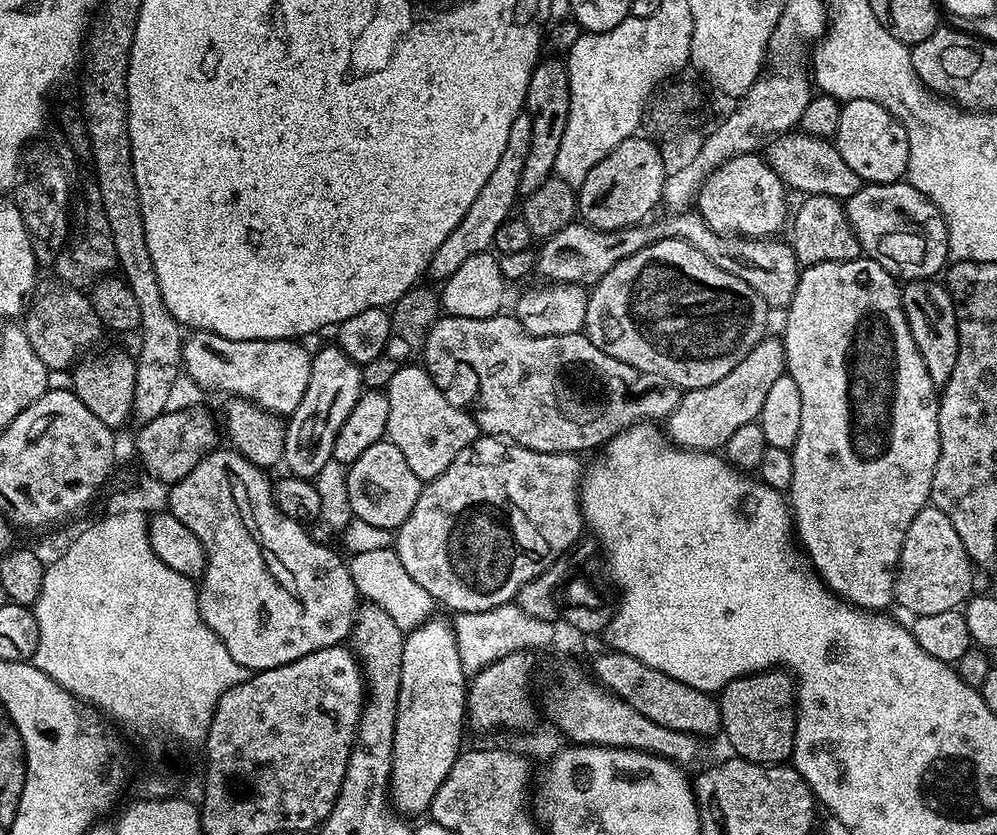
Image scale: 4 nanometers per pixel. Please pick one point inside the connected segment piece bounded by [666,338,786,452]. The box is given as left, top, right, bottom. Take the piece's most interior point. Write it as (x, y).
(705, 417)

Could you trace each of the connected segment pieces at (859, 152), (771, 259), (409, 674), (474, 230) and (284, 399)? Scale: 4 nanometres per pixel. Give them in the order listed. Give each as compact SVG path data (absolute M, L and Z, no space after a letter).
M848 100L840 109L840 121L834 137L834 143L838 154L842 154L846 166L858 174L865 184L894 184L903 181L908 174L910 162L910 138L906 134L904 124L890 110L878 106L878 102L869 100Z
M685 210L665 215L661 224L645 223L635 228L619 228L618 230L598 230L583 222L573 222L564 229L549 236L538 248L536 272L544 275L543 279L557 284L596 284L622 258L630 258L638 250L654 240L675 238L693 244L706 258L710 258L722 270L742 278L746 286L750 286L763 298L769 309L787 309L794 298L794 290L800 281L802 266L797 262L791 243L780 241L780 238L753 238L751 236L730 236L716 232L704 221L695 210Z
M433 618L407 633L402 650L402 682L398 690L396 707L396 725L394 726L394 750L392 751L392 782L390 799L392 807L405 817L413 818L419 812L427 813L432 807L434 794L438 786L450 774L461 747L460 739L466 729L466 705L468 702L468 685L462 658L458 658L458 642L447 619Z
M521 114L518 118L514 118L514 126L510 126L510 139L506 141L506 151L498 161L498 166L494 166L494 174L486 178L486 186L482 186L470 210L466 210L462 222L454 226L450 238L446 238L446 242L438 246L434 258L430 258L427 271L429 277L433 276L438 282L445 282L458 270L462 262L469 260L474 254L482 254L493 247L492 239L494 234L498 234L498 226L502 226L502 222L513 215L512 207L517 207L522 182L522 166L526 166L526 154L530 154L531 137L532 117Z
M193 331L184 341L182 368L186 376L208 392L240 396L284 418L302 402L312 357L296 340L231 340L213 332Z

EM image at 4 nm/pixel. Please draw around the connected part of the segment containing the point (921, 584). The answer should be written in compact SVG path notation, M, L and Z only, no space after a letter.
M925 506L910 522L902 542L900 565L896 567L894 600L913 617L922 614L942 614L942 610L959 609L973 595L974 565L962 546L962 538L942 510Z

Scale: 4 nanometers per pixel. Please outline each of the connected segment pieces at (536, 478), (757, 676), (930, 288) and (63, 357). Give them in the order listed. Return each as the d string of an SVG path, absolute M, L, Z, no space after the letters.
M481 435L474 442L470 442L470 446L466 446L466 450L462 450L462 454L458 454L458 458L454 458L454 462L450 462L450 466L446 466L442 474L438 474L438 478L427 481L421 487L418 502L414 502L410 518L406 518L406 522L402 522L402 526L395 533L394 547L398 558L402 558L402 566L406 566L410 578L414 578L414 582L418 582L418 586L422 586L422 590L426 590L426 594L430 594L437 605L444 607L445 604L446 607L452 608L453 613L490 610L494 606L513 603L518 590L522 590L522 586L526 586L530 578L538 578L542 570L550 567L571 544L581 539L583 532L580 531L585 531L579 493L582 483L582 464L580 468L576 460L579 459L570 452L539 452L523 448L521 444L505 442L495 436Z
M787 671L753 672L751 676L732 680L719 693L718 699L722 736L728 739L739 759L749 760L752 764L782 764L791 757L796 733L796 685Z
M939 279L909 280L903 285L900 301L906 314L906 322L910 326L910 334L914 338L914 346L918 346L918 354L922 354L922 362L926 362L926 371L930 373L930 382L943 386L950 382L950 374L954 374L954 366L958 362L958 326L956 325L956 307L952 296Z
M66 287L36 294L27 305L22 327L26 338L30 338L30 346L34 346L34 354L38 354L38 358L42 358L44 365L53 372L71 369L77 363L75 360L102 333L102 325L94 306L86 304L76 293L67 292Z

